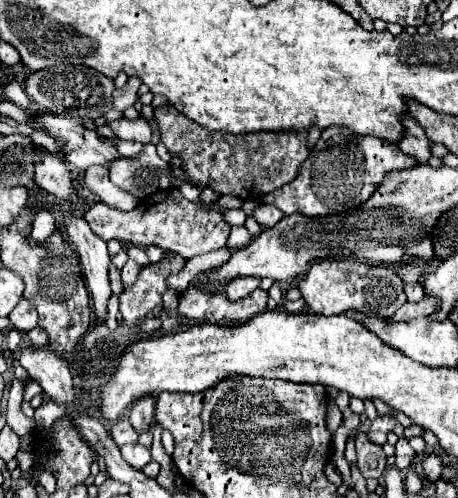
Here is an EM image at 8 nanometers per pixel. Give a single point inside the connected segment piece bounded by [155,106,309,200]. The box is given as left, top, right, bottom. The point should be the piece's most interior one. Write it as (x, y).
(248, 166)

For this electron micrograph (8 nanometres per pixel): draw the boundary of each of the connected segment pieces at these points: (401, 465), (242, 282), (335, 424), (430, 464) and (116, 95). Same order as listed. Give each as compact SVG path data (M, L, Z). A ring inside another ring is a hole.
M399 438L397 446L395 446L395 466L397 466L399 470L405 470L405 468L413 462L413 458L415 458L415 452L413 452L413 448L409 446L407 438Z
M235 278L225 286L225 294L229 300L239 300L247 294L251 294L255 288L259 288L259 278Z
M331 400L331 402L329 402L329 410L327 410L327 428L331 430L331 434L335 434L335 430L341 426L341 422L343 422L341 410L339 410L337 404Z
M427 454L425 458L423 458L423 478L425 480L429 480L429 482L437 482L439 480L439 476L441 476L441 458L437 456L437 454Z
M129 78L125 88L113 92L113 108L115 110L127 110L129 106L133 106L137 100L137 88L139 86L141 86L141 82L137 78Z

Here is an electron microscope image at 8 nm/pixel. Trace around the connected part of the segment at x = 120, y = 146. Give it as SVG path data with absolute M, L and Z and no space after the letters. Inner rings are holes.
M123 140L117 142L117 150L119 150L121 156L125 156L125 158L135 158L135 156L139 156L141 148L143 148L141 142L123 142Z

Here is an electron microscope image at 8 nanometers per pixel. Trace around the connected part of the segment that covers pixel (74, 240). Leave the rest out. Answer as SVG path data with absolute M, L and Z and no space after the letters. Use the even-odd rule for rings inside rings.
M63 214L67 220L63 224L63 232L69 236L71 246L79 254L79 262L83 264L83 272L87 278L87 286L93 298L95 318L97 322L105 322L107 318L107 302L111 298L109 286L109 264L111 256L107 250L107 242L99 240L95 232L91 232L89 224L83 218L73 218Z

